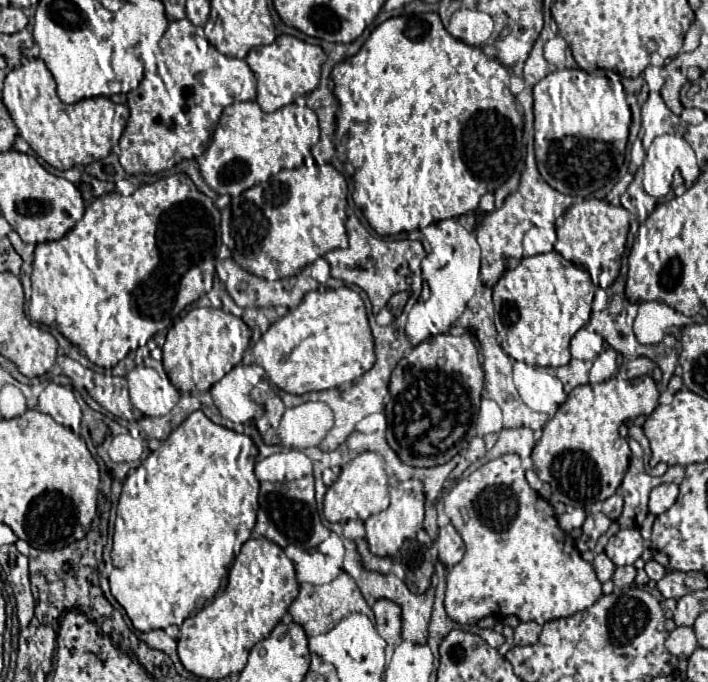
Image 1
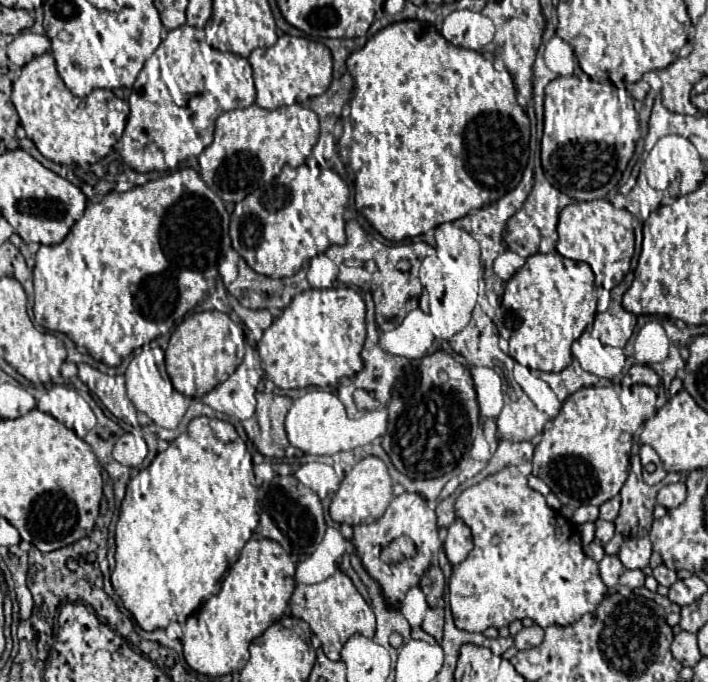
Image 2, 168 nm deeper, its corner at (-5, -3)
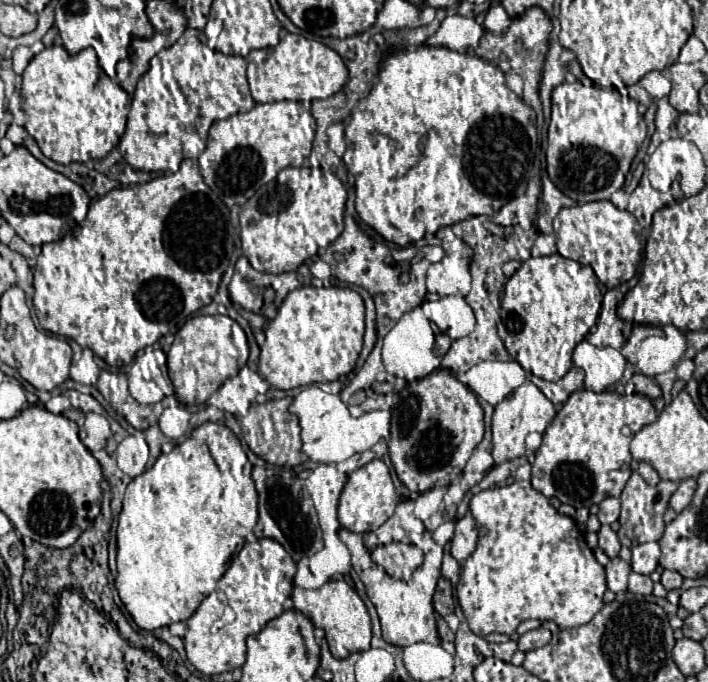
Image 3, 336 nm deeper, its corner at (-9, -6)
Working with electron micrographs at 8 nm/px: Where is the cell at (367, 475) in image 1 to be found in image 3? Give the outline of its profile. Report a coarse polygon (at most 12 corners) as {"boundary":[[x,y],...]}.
{"boundary":[[372,460],[348,476],[338,522],[372,532],[398,500],[388,466]]}

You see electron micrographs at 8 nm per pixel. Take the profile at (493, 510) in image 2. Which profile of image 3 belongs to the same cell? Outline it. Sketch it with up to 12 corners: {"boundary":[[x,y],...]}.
{"boundary":[[530,480],[478,492],[474,634],[602,608],[604,566]]}

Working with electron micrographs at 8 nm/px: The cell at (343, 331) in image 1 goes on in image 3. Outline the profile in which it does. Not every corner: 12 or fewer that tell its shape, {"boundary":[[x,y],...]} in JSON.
{"boundary":[[300,286],[266,326],[272,388],[352,372],[364,300]]}

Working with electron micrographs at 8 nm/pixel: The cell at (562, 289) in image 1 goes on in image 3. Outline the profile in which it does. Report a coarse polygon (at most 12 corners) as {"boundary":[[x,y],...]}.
{"boundary":[[528,258],[506,282],[498,336],[560,380],[602,304],[590,266]]}

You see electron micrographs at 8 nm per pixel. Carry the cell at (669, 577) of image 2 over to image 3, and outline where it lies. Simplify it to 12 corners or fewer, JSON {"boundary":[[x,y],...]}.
{"boundary":[[672,570],[662,572],[662,586],[676,590],[682,586],[682,576]]}

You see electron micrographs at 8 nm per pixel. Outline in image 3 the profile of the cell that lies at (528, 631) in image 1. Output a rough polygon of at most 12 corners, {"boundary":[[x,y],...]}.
{"boundary":[[530,630],[520,636],[522,652],[540,648],[550,642],[550,630]]}

